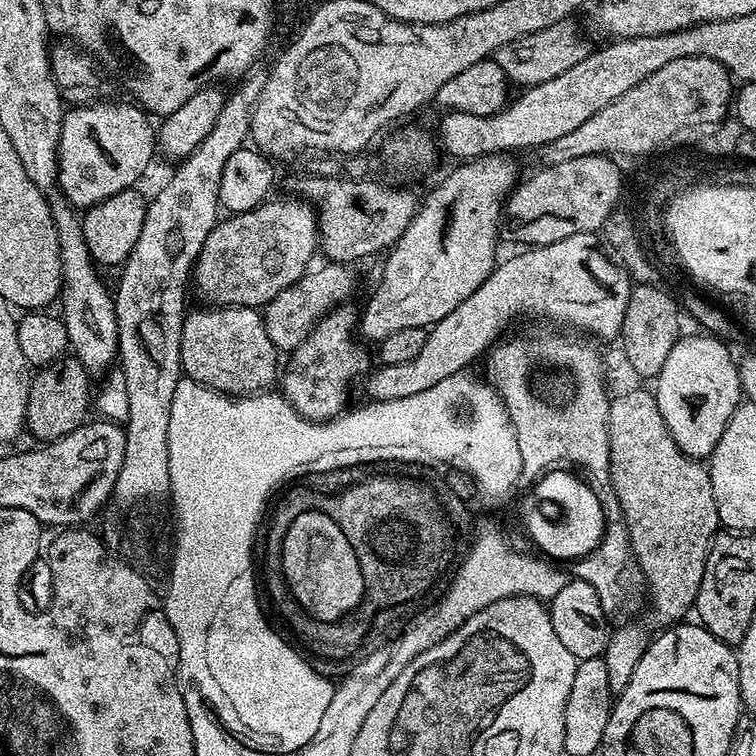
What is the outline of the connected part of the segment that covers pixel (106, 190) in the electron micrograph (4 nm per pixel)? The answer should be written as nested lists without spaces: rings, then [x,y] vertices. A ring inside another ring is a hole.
[[[93,102],[72,106],[65,111],[62,122],[62,134],[58,146],[58,178],[56,183],[60,186],[60,192],[77,210],[87,210],[118,194],[122,190],[133,187],[136,179],[148,168],[152,160],[152,151],[158,148],[158,136],[154,131],[153,121],[149,113],[135,103],[128,104],[104,104],[105,102]]]

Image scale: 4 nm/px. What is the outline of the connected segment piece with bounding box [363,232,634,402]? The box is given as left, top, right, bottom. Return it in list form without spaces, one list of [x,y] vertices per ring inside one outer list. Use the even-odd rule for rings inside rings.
[[[597,233],[570,234],[570,238],[553,244],[528,246],[517,252],[520,253],[509,260],[501,259],[486,282],[482,282],[466,302],[454,306],[446,318],[427,329],[428,337],[418,358],[401,362],[399,366],[373,367],[363,381],[367,399],[375,402],[410,398],[410,394],[438,386],[442,378],[465,371],[478,356],[483,357],[519,316],[545,316],[548,319],[545,321],[567,326],[597,341],[615,341],[619,337],[634,284],[602,247]]]

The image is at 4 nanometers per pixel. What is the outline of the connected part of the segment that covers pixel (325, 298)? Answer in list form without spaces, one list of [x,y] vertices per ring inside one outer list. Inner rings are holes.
[[[324,262],[321,268],[315,268],[305,272],[302,278],[298,278],[298,282],[294,282],[294,286],[286,286],[278,298],[265,304],[262,309],[266,334],[270,334],[270,342],[274,342],[281,353],[292,353],[326,313],[353,299],[356,276],[349,265]]]

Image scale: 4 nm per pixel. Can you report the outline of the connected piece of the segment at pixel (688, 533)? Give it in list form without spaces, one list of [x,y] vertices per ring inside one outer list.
[[[636,388],[633,392],[624,392],[621,396],[613,395],[611,397],[612,405],[608,411],[608,437],[610,438],[610,482],[618,502],[622,506],[624,521],[628,527],[628,538],[632,547],[632,556],[636,559],[636,565],[640,568],[640,573],[644,576],[646,585],[647,603],[652,603],[652,620],[659,626],[671,626],[677,622],[683,621],[684,616],[689,615],[690,609],[696,603],[696,594],[698,586],[702,582],[702,570],[706,566],[708,557],[708,545],[716,537],[718,529],[721,527],[718,518],[718,506],[714,502],[714,486],[710,482],[710,474],[707,467],[701,461],[694,459],[693,456],[687,456],[685,452],[670,438],[670,430],[666,430],[666,422],[662,422],[662,410],[658,410],[658,402],[651,391],[644,388]]]

